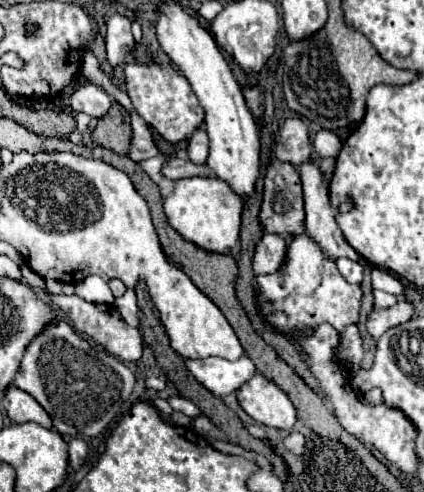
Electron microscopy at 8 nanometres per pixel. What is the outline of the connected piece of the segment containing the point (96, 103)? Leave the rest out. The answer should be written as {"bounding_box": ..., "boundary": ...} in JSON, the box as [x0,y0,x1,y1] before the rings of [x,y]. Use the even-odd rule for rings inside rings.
{"bounding_box":[71,83,111,117],"boundary":[[[85,83],[71,95],[71,107],[75,111],[83,111],[91,117],[105,117],[111,107],[111,97],[97,85]]]}

